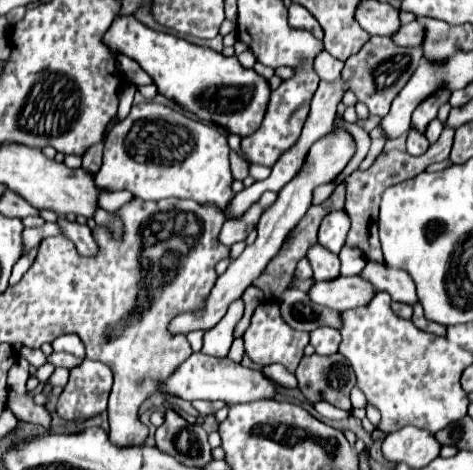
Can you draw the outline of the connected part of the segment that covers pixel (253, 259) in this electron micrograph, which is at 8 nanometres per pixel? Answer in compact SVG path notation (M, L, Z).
M335 127L327 133L327 137L321 137L317 139L317 143L311 145L307 157L305 157L305 163L303 167L299 169L299 173L295 175L295 179L291 179L277 195L277 201L261 215L261 221L257 225L257 239L253 245L245 247L245 251L229 263L227 271L217 279L215 287L211 289L209 297L207 297L207 307L205 311L201 313L181 313L177 315L173 321L171 321L171 333L189 333L189 331L195 331L195 329L211 329L217 325L217 321L225 315L229 303L233 303L235 299L239 299L243 295L243 291L263 273L263 267L267 267L269 259L275 257L285 241L285 235L299 223L299 219L305 215L305 211L311 207L311 195L313 195L313 189L323 185L323 183L331 183L345 167L347 163L353 159L357 151L357 143L355 143L355 137L341 129L341 127Z

